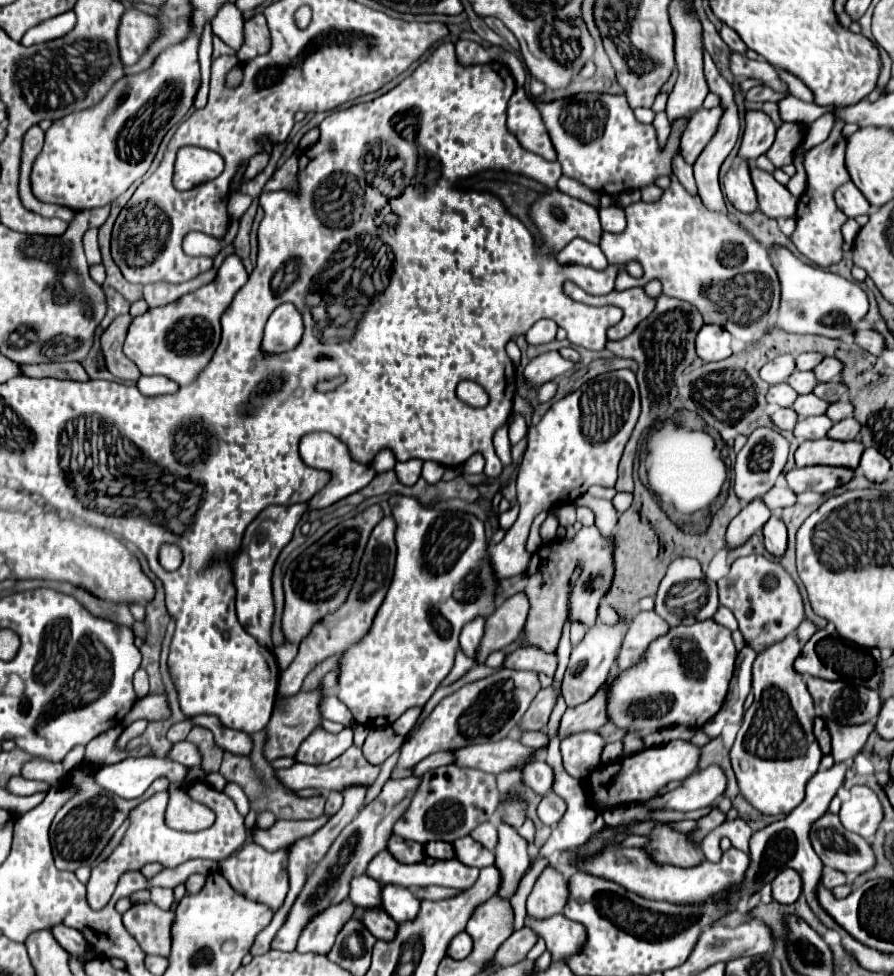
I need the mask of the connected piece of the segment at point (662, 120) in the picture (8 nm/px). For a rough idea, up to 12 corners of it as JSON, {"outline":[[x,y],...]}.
{"outline":[[659,112],[653,120],[659,146],[665,142],[671,134],[671,124],[665,112]]}

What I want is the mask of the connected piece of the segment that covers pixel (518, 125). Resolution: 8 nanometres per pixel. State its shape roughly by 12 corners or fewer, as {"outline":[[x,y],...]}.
{"outline":[[517,88],[507,128],[521,146],[545,160],[555,148],[539,110]]}

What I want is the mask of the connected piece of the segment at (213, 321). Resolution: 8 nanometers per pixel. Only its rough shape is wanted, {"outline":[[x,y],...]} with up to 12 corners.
{"outline":[[227,256],[211,284],[133,318],[123,354],[185,386],[247,282]]}

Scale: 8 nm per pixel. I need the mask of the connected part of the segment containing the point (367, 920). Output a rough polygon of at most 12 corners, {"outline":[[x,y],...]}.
{"outline":[[381,908],[355,914],[379,940],[393,940],[397,922]]}

